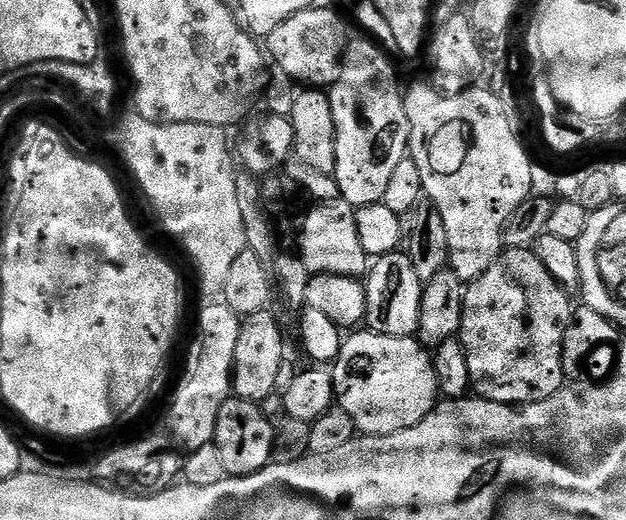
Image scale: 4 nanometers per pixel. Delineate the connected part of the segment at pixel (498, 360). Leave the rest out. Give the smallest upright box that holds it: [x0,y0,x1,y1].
[459,247,574,404]

